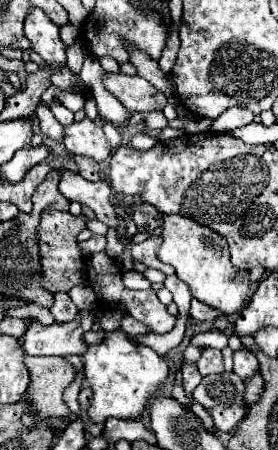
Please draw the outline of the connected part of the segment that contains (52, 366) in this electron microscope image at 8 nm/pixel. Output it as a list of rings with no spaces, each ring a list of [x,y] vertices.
[[[23,356],[25,358],[25,366],[29,370],[29,386],[27,392],[23,396],[23,400],[27,402],[27,408],[23,412],[21,422],[25,424],[25,428],[35,426],[41,420],[49,420],[49,418],[63,418],[63,416],[71,416],[71,420],[75,420],[75,414],[69,412],[69,408],[63,402],[63,390],[73,382],[75,378],[75,370],[73,366],[69,366],[63,358],[59,356],[45,356],[45,358],[35,358],[35,356]]]

